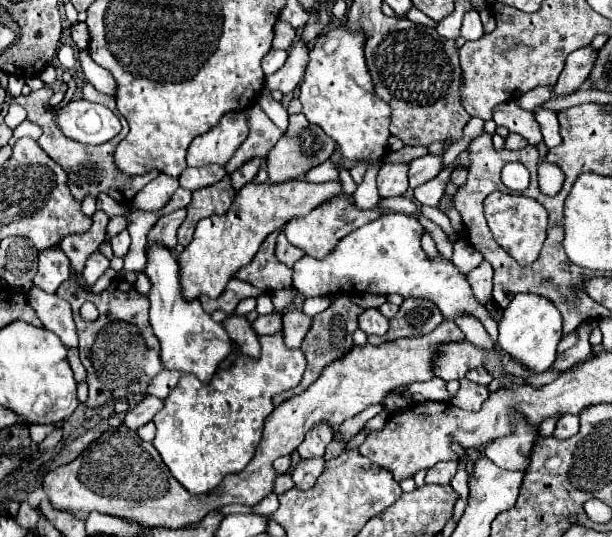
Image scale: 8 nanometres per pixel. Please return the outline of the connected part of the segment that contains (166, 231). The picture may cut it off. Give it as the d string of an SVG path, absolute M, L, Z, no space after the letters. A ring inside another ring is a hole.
M175 210L171 214L161 216L153 226L153 230L147 234L147 244L161 242L173 250L177 246L175 234L177 234L177 228L183 224L183 220L185 220L185 210Z

